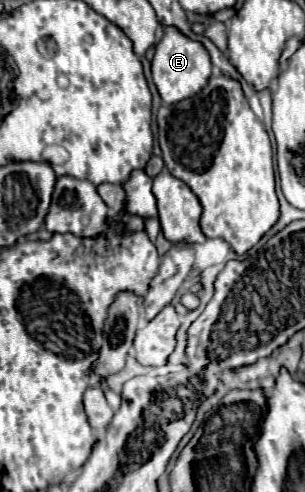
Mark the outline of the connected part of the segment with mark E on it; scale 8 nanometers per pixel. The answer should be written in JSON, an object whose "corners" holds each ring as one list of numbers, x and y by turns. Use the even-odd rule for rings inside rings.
{"corners":[[162,26,162,38,158,40,156,52,152,58,152,80,166,104,180,102,180,100,190,98,196,92,200,92,212,74,210,68,212,68,210,56,206,52,206,48,202,46,202,42,190,40,188,36,178,32,178,28]]}

